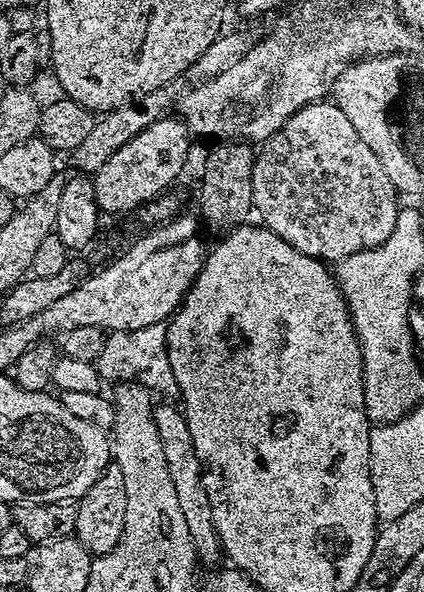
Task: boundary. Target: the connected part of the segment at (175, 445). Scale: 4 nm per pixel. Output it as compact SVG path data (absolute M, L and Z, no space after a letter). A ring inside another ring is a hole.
M163 401L157 407L159 434L163 437L163 448L167 454L167 463L171 466L173 483L177 485L177 495L181 497L181 509L185 512L185 522L189 525L189 537L193 537L195 554L207 565L220 562L223 555L223 545L219 540L217 525L213 519L213 505L209 501L207 481L203 469L203 458L197 453L197 445L193 445L193 433L189 433L186 414L171 401ZM179 410L179 411L178 411ZM216 562L216 563L215 563Z

